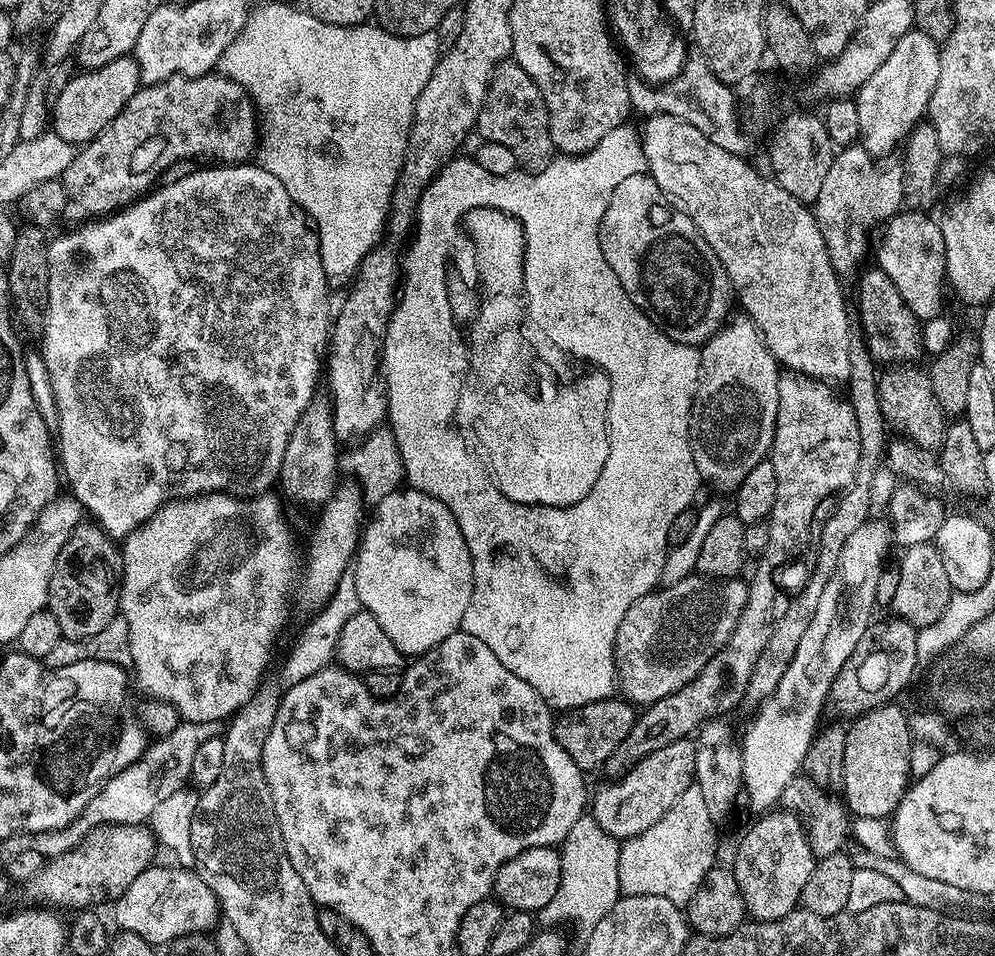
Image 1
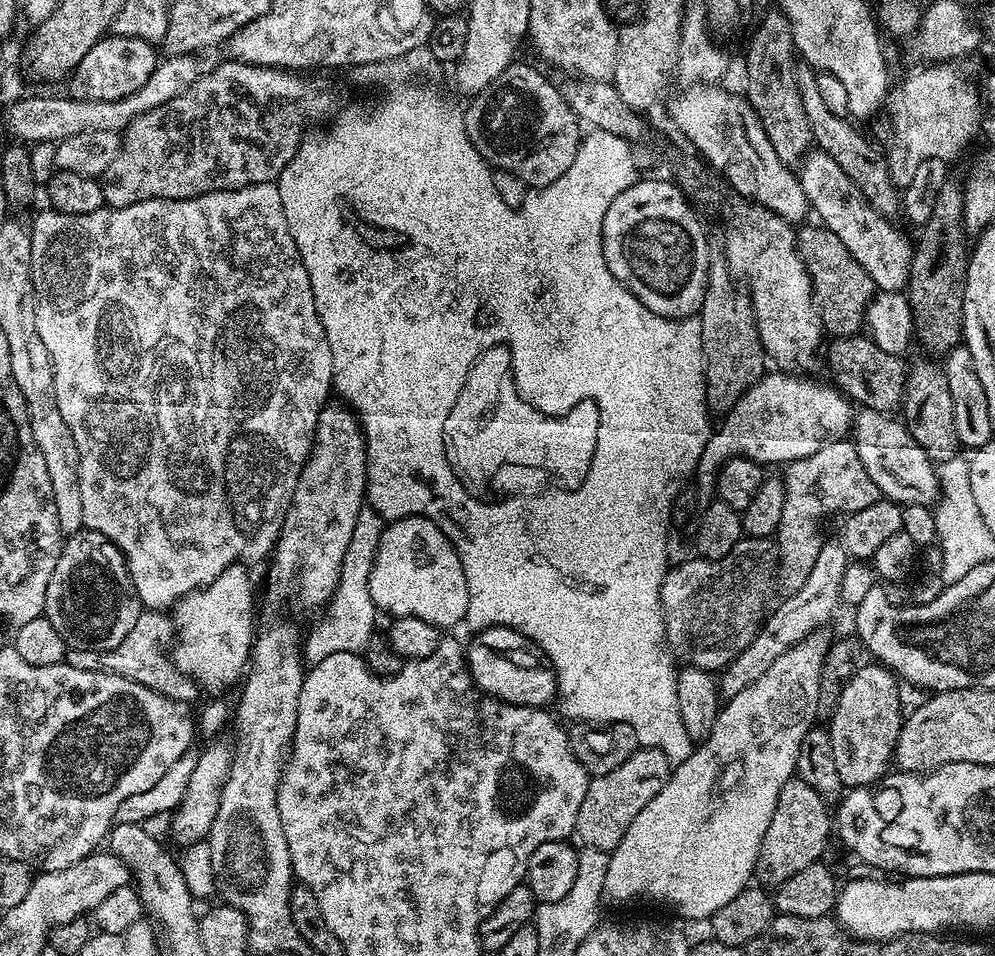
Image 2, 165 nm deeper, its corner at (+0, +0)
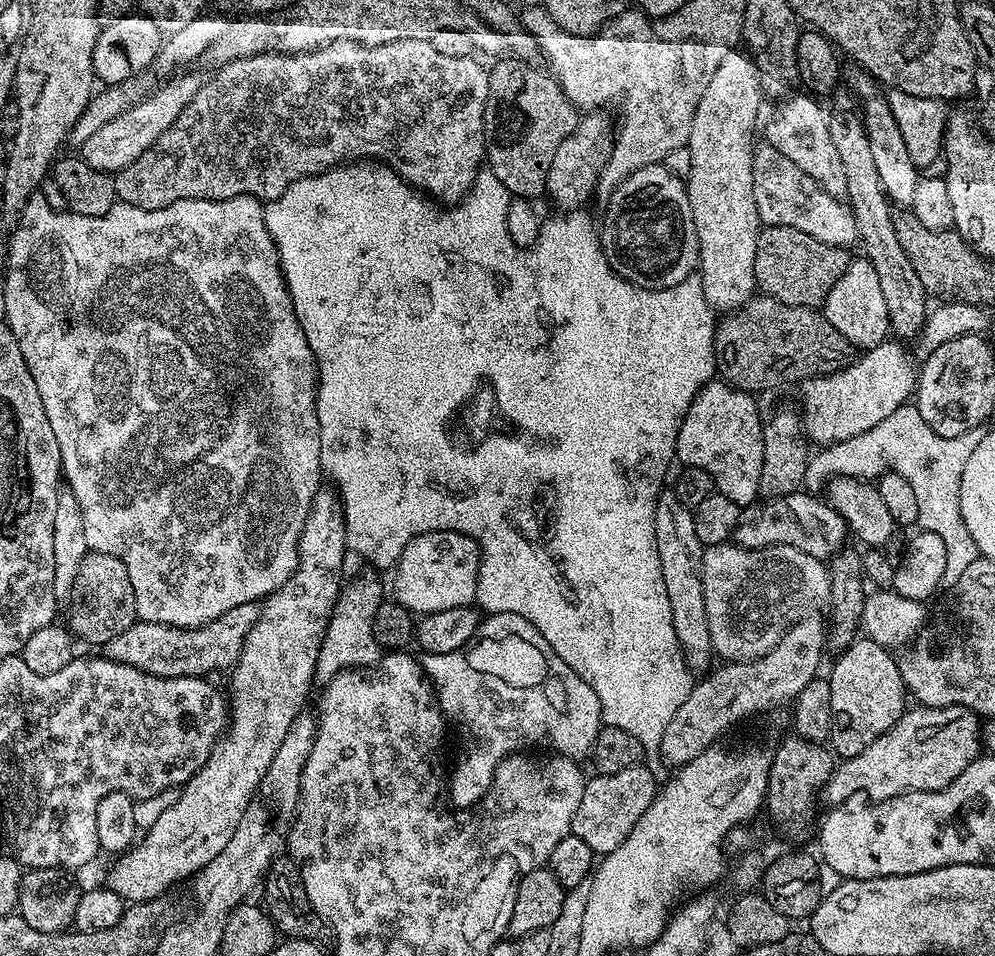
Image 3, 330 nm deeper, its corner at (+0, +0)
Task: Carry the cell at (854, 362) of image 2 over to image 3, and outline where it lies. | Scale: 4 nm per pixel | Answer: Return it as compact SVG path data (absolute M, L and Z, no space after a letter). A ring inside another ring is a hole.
M757 294L723 317L716 326L716 370L719 379L744 392L772 392L783 384L799 385L821 374L841 371L853 359L854 349L825 318L823 311L806 306L786 306L772 296Z

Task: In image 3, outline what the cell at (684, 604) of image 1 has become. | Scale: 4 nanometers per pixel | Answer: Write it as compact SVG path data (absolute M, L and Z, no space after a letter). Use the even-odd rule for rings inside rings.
M735 542L709 544L704 549L701 570L705 591L706 617L709 623L713 653L724 662L742 664L745 660L762 658L784 633L815 604L832 595L829 565L823 559L811 557L794 546L774 545L764 549L742 549Z

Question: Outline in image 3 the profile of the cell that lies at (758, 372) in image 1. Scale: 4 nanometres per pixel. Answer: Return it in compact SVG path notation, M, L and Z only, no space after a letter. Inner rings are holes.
M734 50L726 54L726 58L722 58L722 66L714 70L714 78L710 78L710 86L706 86L702 99L698 101L698 110L694 110L694 122L690 122L690 138L686 145L686 187L690 210L694 214L694 230L700 243L698 275L706 302L720 314L727 314L742 307L758 292L754 278L754 250L758 246L762 221L754 198L752 135L755 132L757 135L758 132L756 119L760 116L760 100L762 101L760 75L755 59L747 51Z

